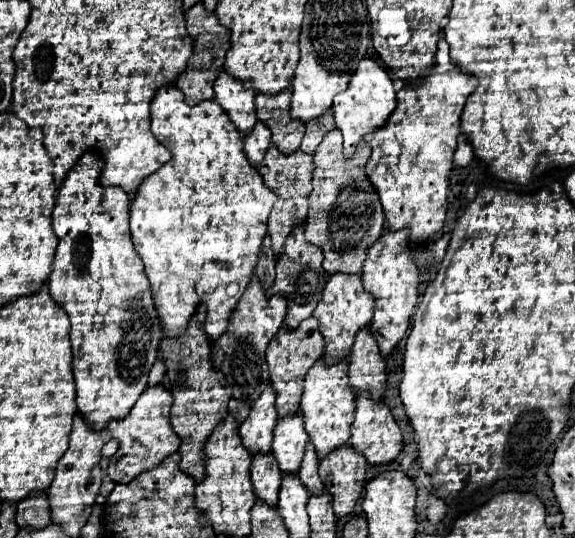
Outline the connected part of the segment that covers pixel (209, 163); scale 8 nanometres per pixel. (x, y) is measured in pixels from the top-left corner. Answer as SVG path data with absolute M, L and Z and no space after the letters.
M163 86L151 102L151 132L173 154L173 160L145 178L131 202L133 246L143 260L165 338L183 334L197 306L205 304L205 334L209 340L217 340L225 334L231 310L255 274L259 250L267 234L267 216L277 198L261 182L257 168L247 162L241 134L229 124L227 114L223 114L215 100L187 106L175 86Z

